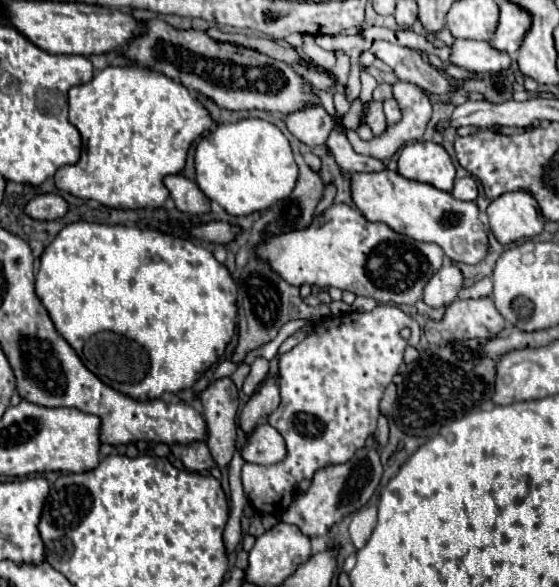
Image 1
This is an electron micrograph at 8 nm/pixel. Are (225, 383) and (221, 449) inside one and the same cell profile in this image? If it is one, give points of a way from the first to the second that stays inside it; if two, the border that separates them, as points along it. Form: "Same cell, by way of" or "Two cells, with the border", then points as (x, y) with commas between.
Same cell, by way of (224, 416)

